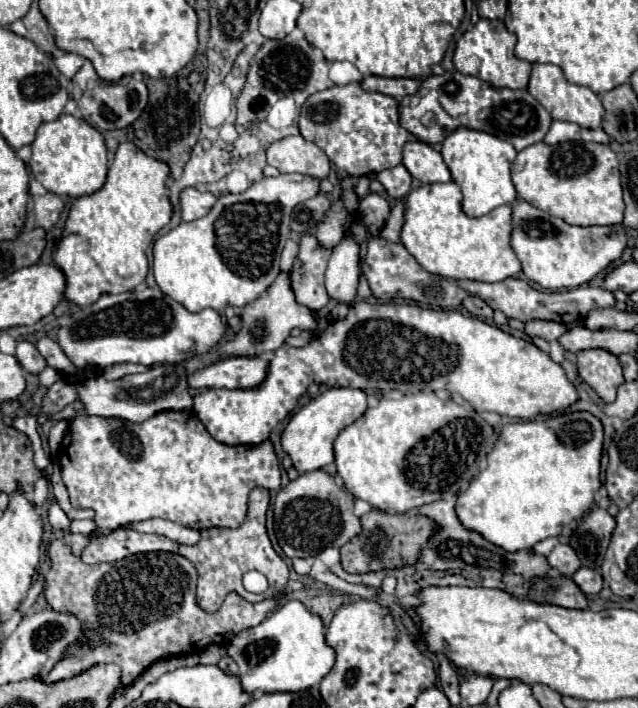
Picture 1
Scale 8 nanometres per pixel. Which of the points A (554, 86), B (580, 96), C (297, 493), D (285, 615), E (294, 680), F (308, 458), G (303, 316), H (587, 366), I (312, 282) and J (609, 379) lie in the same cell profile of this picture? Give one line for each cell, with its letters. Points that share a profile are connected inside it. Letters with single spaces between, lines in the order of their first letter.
A B
C
D E
F
G
H J
I

